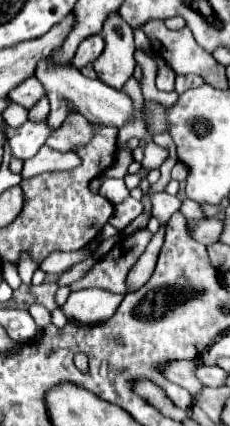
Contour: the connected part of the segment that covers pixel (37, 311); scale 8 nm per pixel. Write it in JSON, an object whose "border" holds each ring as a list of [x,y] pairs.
{"border":[[[31,305],[27,311],[29,311],[29,313],[31,313],[31,317],[35,319],[35,323],[37,323],[37,325],[41,325],[41,329],[43,329],[45,325],[49,325],[49,323],[51,323],[51,313],[49,313],[43,305]]]}

